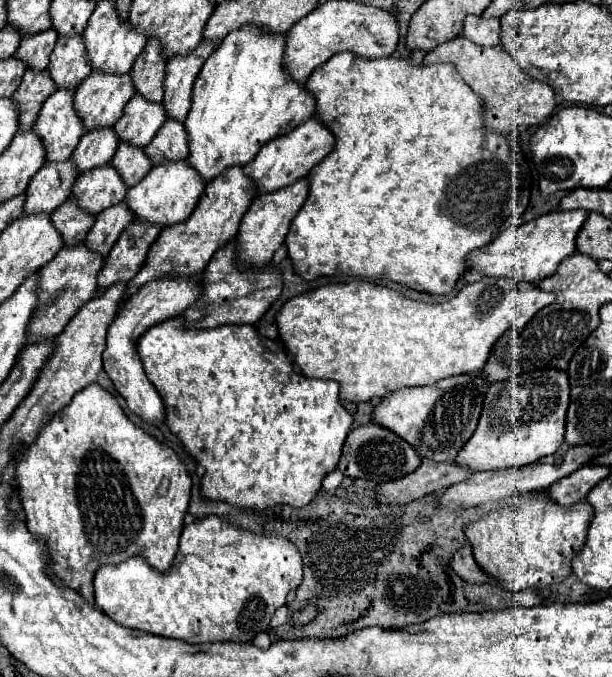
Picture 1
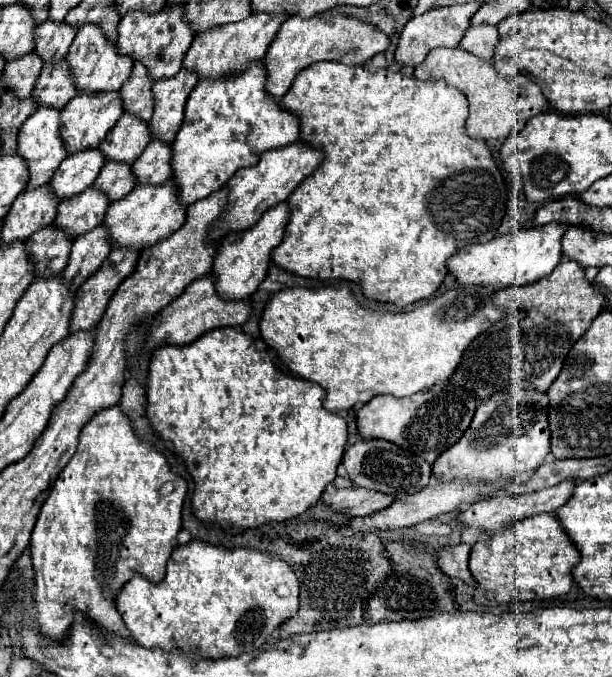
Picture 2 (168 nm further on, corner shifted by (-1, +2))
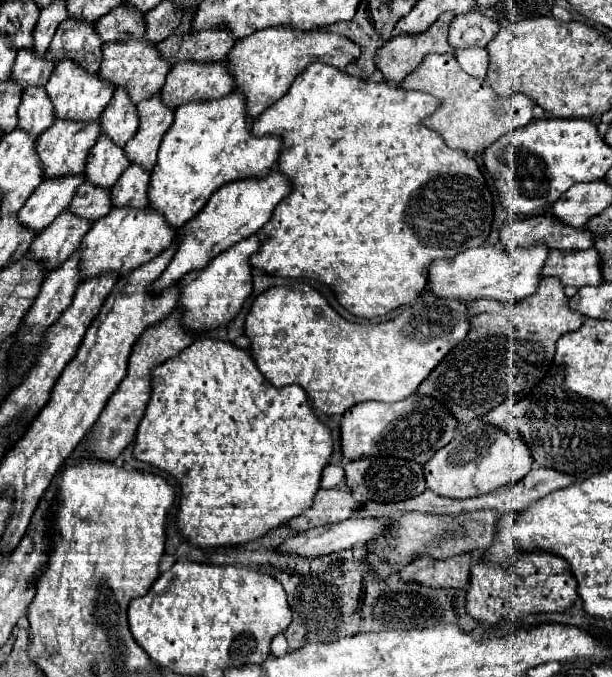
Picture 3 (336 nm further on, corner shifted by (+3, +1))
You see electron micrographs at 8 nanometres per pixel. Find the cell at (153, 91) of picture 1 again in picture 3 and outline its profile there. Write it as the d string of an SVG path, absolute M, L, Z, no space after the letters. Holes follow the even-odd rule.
M119 87L113 93L113 99L101 113L99 123L101 123L103 135L107 135L119 147L125 147L125 143L137 133L137 127L139 127L137 109L131 103L131 99L127 97L127 91L123 91Z

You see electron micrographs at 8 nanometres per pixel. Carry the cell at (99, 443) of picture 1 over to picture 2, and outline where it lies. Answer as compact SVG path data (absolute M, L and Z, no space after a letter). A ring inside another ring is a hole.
M119 406L103 408L101 412L93 414L93 418L81 428L77 452L73 454L73 458L67 462L67 466L61 470L55 484L51 486L51 492L41 506L41 512L37 516L37 522L35 522L33 534L31 534L29 548L31 548L31 558L33 558L33 570L35 570L35 606L37 606L37 622L39 622L39 628L43 630L43 634L61 638L61 634L65 634L65 630L69 630L69 622L73 622L73 610L81 610L91 622L97 622L97 626L103 626L105 630L113 630L115 634L129 638L129 632L121 620L121 614L113 606L115 592L117 592L117 588L123 586L125 580L129 580L133 576L133 572L139 572L153 582L161 582L161 578L165 578L165 566L167 566L167 560L171 558L173 548L177 546L177 532L181 530L181 510L183 510L185 494L187 494L187 482L183 480L183 477L172 472L167 458L155 446L151 446L147 440L143 440L141 436L135 434L131 420L121 412Z

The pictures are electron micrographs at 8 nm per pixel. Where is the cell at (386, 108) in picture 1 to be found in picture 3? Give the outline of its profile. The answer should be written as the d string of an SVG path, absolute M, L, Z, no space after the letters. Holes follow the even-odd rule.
M311 63L305 73L301 73L291 89L287 91L287 95L283 95L277 103L273 103L263 115L259 115L253 121L253 135L277 135L283 143L281 143L281 153L279 153L279 161L277 161L277 169L289 179L291 183L291 193L275 207L271 219L257 231L257 237L261 241L261 247L257 253L253 253L249 257L251 267L265 271L267 275L275 275L275 277L305 277L305 279L315 279L321 281L323 285L327 285L337 301L355 317L363 317L363 319L371 319L371 317L379 317L385 315L401 305L407 305L409 301L413 301L415 297L421 295L421 291L427 285L427 273L429 273L429 265L435 259L447 259L447 257L455 257L457 253L471 249L471 247L481 247L487 237L489 237L489 229L491 229L491 219L493 219L493 201L491 201L491 193L489 187L485 183L483 173L479 171L479 165L463 151L459 149L449 149L441 135L429 127L423 125L423 119L429 117L435 109L439 107L437 99L429 93L421 93L421 91L405 91L399 85L393 83L369 83L365 79L357 79L351 77L331 65L325 63Z

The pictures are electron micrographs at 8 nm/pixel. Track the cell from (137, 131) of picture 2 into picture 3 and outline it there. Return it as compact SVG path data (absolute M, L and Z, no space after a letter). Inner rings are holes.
M101 135L91 147L85 163L85 179L95 187L111 189L121 173L129 167L125 151L117 147L109 137Z

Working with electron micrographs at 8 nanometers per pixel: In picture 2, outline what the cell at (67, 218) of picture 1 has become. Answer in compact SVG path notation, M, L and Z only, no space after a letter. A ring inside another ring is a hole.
M57 224L37 230L29 238L29 250L33 250L33 258L37 258L37 276L61 274L67 266L71 244L73 238Z

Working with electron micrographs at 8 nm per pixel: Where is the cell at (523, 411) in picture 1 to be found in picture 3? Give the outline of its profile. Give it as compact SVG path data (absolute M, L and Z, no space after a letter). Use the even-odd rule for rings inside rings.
M475 419L467 427L461 427L449 447L443 447L423 465L427 489L449 499L469 499L491 493L509 483L517 483L533 469L533 457L519 435L509 435L483 419Z

